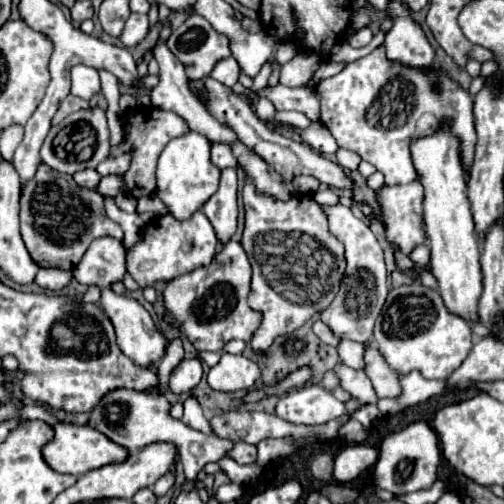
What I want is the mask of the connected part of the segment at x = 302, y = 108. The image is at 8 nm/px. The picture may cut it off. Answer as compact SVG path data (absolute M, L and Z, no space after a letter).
M282 84L264 86L256 92L258 98L268 98L276 110L296 110L306 114L312 122L320 118L320 102L310 88L288 88Z

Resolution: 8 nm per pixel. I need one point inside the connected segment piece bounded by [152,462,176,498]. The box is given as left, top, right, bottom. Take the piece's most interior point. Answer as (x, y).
(162, 485)

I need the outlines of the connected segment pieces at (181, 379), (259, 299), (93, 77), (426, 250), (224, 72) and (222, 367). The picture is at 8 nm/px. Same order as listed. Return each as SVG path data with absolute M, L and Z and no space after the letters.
M190 358L190 360L182 360L170 374L170 388L174 394L182 394L182 392L190 392L202 378L204 368L202 368L202 360L200 358Z
M246 174L242 198L246 208L242 246L252 264L248 304L262 314L250 346L254 352L266 352L280 334L300 328L336 298L346 270L344 244L328 230L328 214L324 214L324 208L310 194L292 194L288 202L272 202L268 194L256 194L256 186L252 186L252 178Z
M80 64L80 68L72 68L72 94L90 100L100 90L98 70Z
M428 244L416 246L416 250L412 250L410 258L412 258L416 264L420 264L420 266L430 268L430 246L428 246Z
M228 56L228 58L222 58L220 62L216 62L216 66L212 68L210 78L216 78L224 86L230 86L232 88L238 82L238 74L240 74L238 62L232 56Z
M224 352L220 362L210 368L208 384L218 392L238 392L250 390L260 380L262 368L244 356Z

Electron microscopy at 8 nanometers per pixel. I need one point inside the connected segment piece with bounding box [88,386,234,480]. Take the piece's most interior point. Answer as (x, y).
(133, 420)

